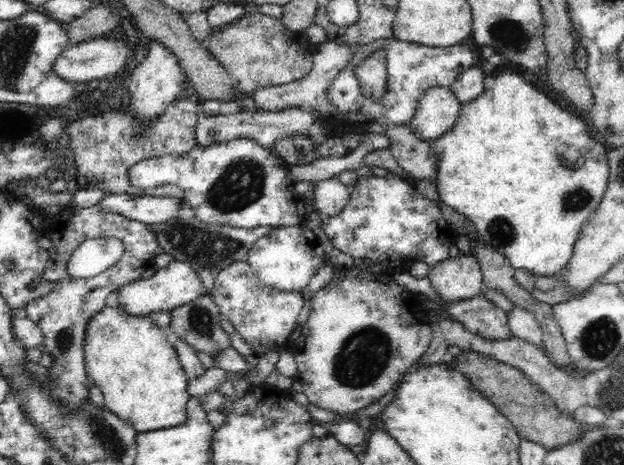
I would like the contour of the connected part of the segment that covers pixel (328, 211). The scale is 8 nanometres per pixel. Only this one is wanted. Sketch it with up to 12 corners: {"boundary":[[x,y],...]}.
{"boundary":[[337,177],[314,186],[314,209],[320,218],[345,207],[349,190]]}

